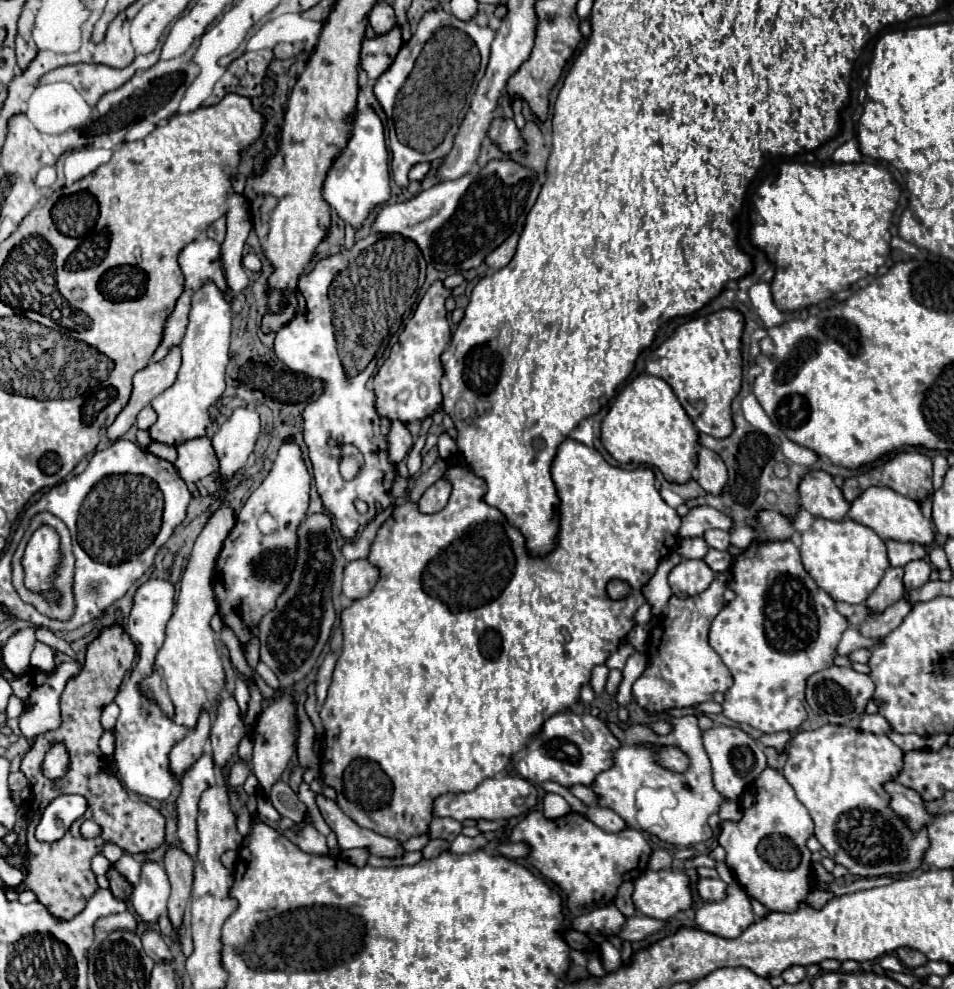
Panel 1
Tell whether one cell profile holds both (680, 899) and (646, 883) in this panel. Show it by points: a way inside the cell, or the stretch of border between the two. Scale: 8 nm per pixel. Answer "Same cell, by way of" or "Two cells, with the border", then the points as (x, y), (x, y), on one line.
Same cell, by way of (684, 896), (672, 894), (657, 887)

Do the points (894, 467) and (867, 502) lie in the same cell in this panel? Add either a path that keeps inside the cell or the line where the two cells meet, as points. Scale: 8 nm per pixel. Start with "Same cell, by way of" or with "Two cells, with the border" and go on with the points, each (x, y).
Two cells, with the border (850, 503), (869, 486), (874, 485), (888, 486), (895, 490), (895, 492), (908, 496), (911, 500), (920, 503)

